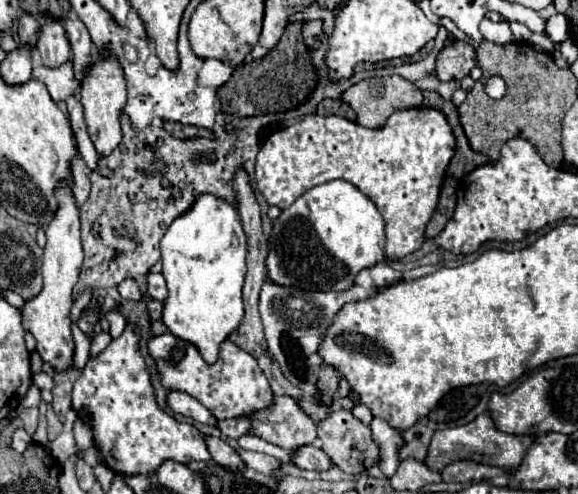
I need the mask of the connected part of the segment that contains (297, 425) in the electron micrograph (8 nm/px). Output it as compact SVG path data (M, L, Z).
M277 396L273 398L273 404L269 408L263 408L255 414L249 414L249 416L237 416L237 418L227 418L227 420L219 420L217 422L217 428L229 436L229 438L241 438L243 434L255 434L275 446L281 446L285 450L291 450L291 448L301 448L305 444L313 444L315 440L315 424L313 420L299 408L299 404L289 398L289 396Z

